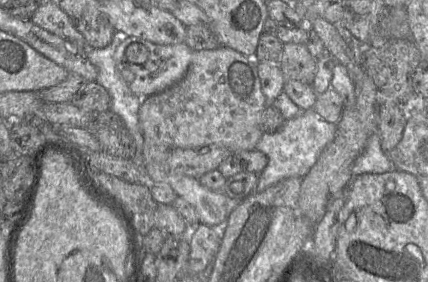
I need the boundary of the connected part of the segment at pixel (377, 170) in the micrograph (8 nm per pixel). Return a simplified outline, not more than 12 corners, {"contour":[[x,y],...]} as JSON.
{"contour":[[380,136],[369,137],[352,174],[383,174],[396,169]]}

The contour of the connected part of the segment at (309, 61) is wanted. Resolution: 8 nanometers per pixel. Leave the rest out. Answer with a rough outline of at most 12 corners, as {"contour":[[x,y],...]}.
{"contour":[[285,43],[286,79],[312,84],[315,59],[303,43]]}

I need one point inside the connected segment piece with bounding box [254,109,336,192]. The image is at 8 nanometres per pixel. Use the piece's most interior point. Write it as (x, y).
(292, 150)

